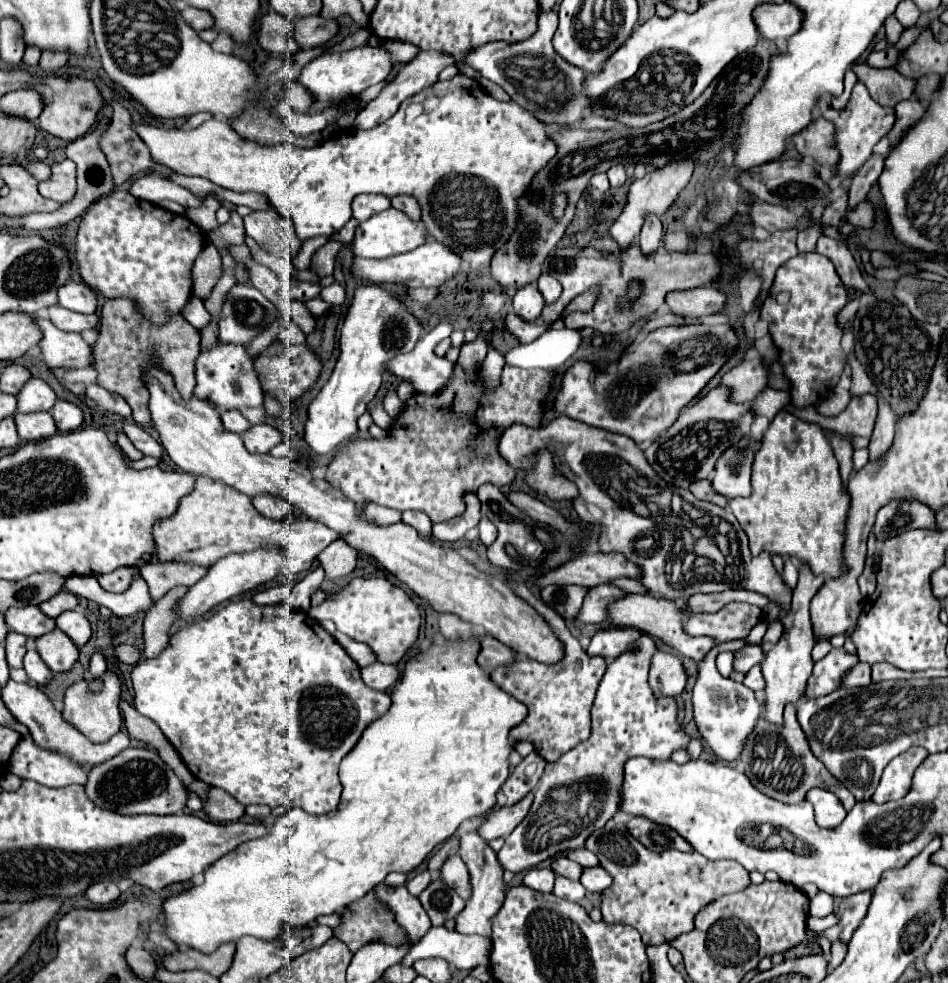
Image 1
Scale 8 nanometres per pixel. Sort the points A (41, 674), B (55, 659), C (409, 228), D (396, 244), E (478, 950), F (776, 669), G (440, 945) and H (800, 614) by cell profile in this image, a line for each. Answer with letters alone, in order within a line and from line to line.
A
B
C D
E G
F H

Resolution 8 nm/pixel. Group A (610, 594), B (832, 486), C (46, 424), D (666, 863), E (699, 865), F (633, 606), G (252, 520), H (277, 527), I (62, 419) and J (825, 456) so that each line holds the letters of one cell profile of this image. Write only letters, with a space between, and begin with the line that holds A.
A
B J
C
D E
F
G H
I

